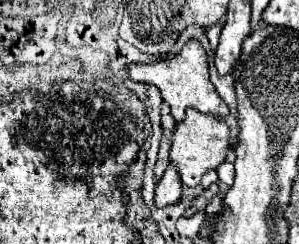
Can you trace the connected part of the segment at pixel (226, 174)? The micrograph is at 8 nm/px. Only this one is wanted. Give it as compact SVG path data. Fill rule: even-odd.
M223 162L219 168L217 168L217 174L219 174L219 180L225 182L227 186L233 184L233 178L235 178L235 170L233 170L233 162Z

